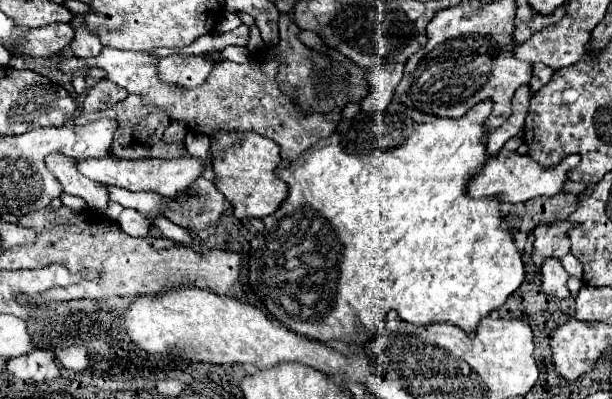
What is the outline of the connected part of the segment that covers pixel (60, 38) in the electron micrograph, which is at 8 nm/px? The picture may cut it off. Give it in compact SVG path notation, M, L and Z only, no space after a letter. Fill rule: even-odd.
M52 23L30 29L28 33L24 33L24 41L16 41L16 43L28 55L50 57L62 51L64 47L68 47L72 37L74 37L74 29L70 27L70 23Z

